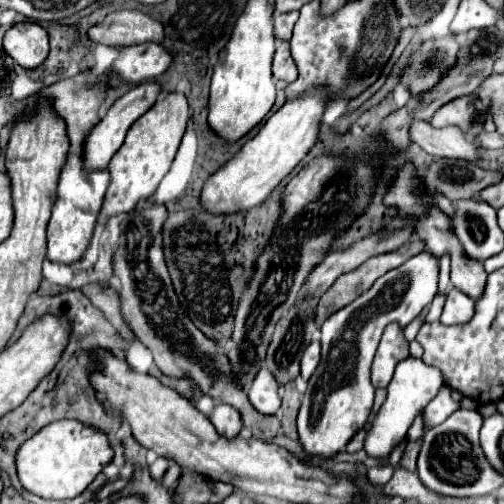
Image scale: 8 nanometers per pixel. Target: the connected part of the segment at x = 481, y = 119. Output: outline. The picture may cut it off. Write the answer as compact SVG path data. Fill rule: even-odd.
M475 94L459 96L457 100L447 102L437 110L437 114L431 120L433 128L447 128L447 126L457 126L463 134L477 136L483 130L483 124L487 120L487 106L483 104L481 98Z

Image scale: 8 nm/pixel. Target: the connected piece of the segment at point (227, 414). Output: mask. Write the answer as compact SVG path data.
M215 404L209 420L213 422L213 426L219 430L221 436L225 438L235 438L239 434L239 430L243 428L243 420L241 420L241 414L229 406L229 404Z

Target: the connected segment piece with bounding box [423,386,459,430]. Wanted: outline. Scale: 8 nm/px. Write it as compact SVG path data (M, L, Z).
M443 388L439 390L439 394L425 406L423 410L423 428L429 430L435 424L441 424L451 412L455 412L459 408L459 402L451 400L451 390Z

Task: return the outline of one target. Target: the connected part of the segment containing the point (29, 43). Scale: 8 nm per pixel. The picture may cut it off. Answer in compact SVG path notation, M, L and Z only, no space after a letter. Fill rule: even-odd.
M17 22L5 32L3 48L23 68L35 68L49 54L49 36L37 22Z

